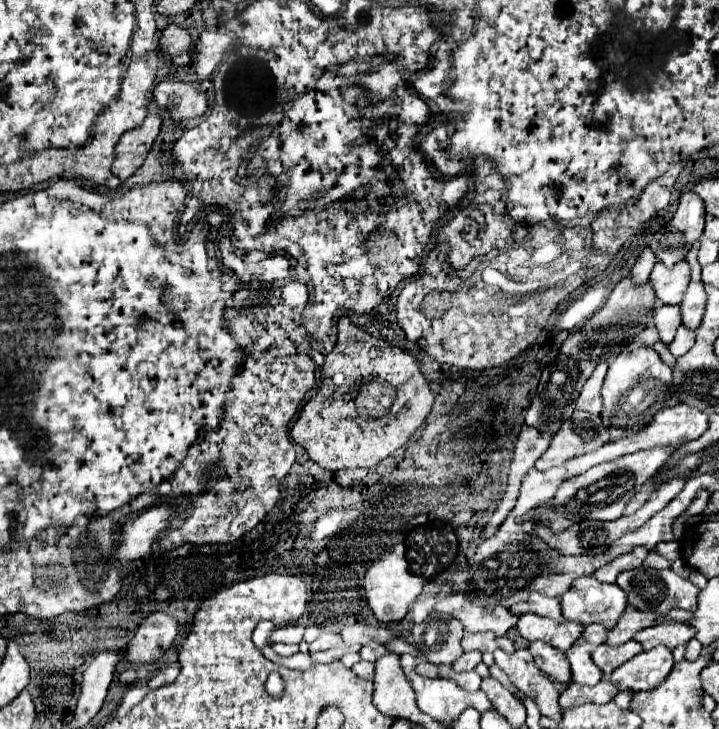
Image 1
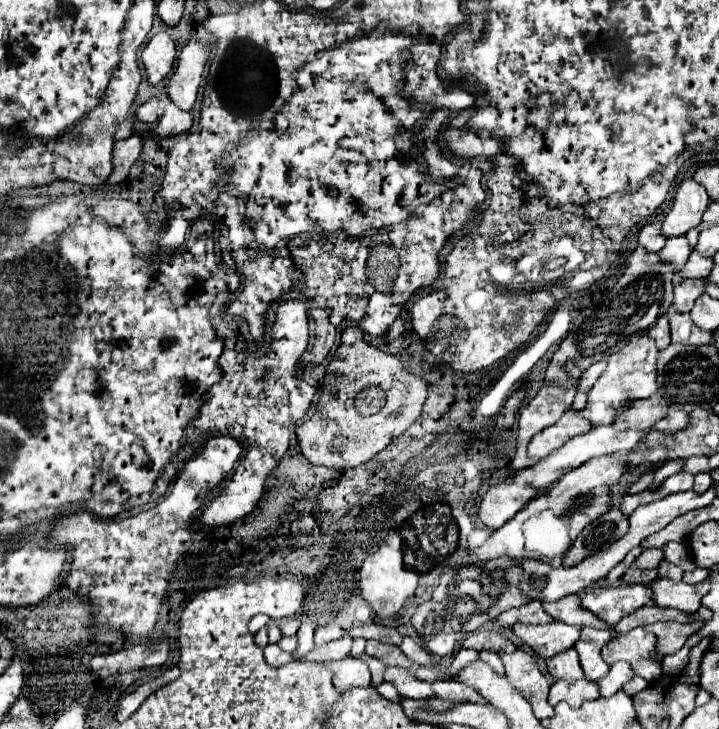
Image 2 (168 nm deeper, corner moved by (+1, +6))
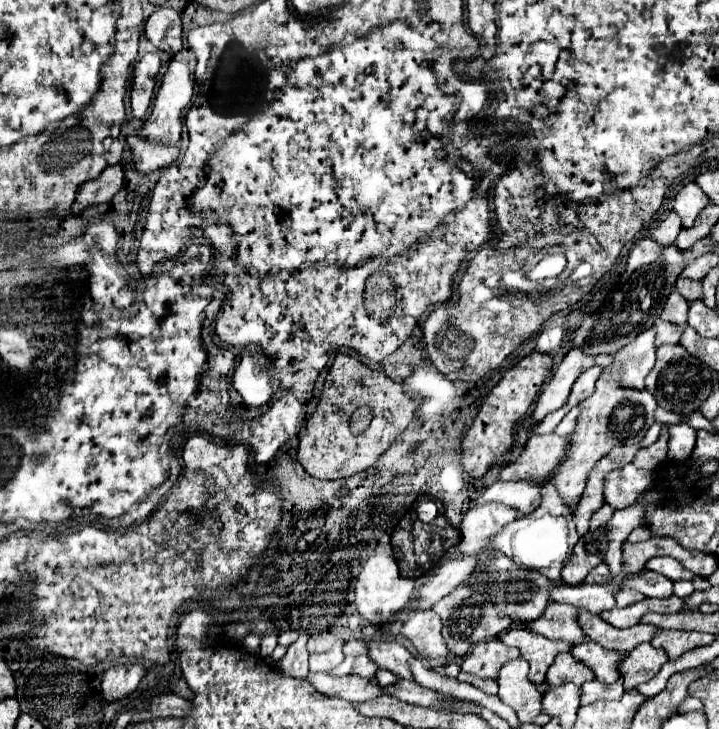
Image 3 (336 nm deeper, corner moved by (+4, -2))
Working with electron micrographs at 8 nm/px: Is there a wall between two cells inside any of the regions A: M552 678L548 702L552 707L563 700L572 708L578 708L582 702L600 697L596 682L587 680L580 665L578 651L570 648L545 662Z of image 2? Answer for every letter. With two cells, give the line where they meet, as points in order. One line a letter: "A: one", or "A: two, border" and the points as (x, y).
A: two, border (584, 677), (575, 680), (563, 678), (552, 680)

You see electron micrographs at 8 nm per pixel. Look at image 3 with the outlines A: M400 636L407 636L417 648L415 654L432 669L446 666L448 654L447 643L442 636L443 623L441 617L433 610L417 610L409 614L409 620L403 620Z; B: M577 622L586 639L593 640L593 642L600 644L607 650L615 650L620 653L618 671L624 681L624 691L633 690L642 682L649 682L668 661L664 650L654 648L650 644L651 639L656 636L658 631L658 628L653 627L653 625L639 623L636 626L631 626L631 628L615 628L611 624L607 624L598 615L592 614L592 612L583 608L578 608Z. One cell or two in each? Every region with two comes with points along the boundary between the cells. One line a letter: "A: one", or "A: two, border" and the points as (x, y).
A: one
B: two, border (649, 643), (642, 641), (631, 649), (620, 653)

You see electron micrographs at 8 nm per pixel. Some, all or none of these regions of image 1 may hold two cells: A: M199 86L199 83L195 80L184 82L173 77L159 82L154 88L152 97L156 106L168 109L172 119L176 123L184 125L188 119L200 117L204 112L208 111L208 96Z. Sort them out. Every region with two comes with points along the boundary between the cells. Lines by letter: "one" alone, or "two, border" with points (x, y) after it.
A: one

